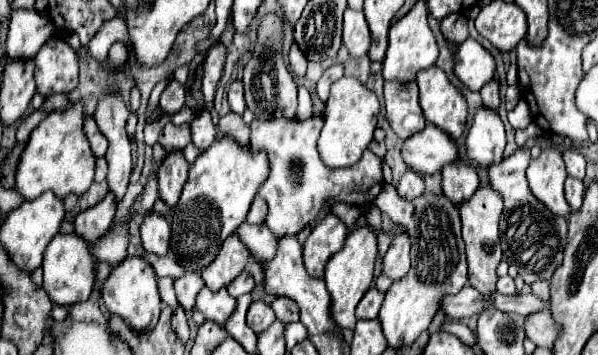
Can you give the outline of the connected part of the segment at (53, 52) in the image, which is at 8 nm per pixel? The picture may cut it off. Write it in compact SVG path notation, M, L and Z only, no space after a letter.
M52 36L34 58L36 90L42 96L70 94L78 84L78 56L64 38Z

